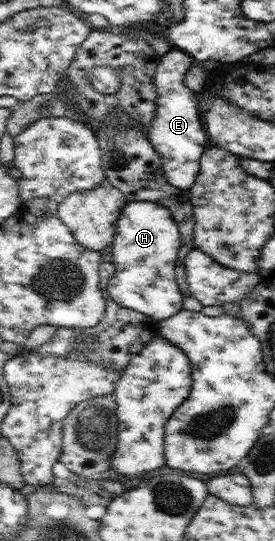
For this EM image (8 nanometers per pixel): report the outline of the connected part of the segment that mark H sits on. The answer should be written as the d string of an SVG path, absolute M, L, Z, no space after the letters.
M139 201L127 202L120 212L111 246L111 260L115 265L115 272L107 283L106 293L118 303L118 305L135 309L140 314L151 316L154 321L159 322L175 313L182 311L182 299L184 294L180 292L174 268L178 259L178 249L181 248L180 231L174 221L173 215L168 208L162 204Z

